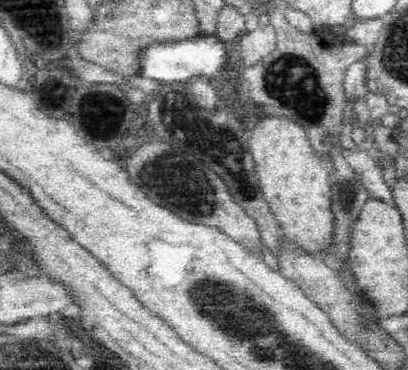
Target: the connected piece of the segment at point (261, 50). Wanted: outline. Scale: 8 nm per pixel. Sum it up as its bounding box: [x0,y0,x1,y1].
[237,24,277,67]

